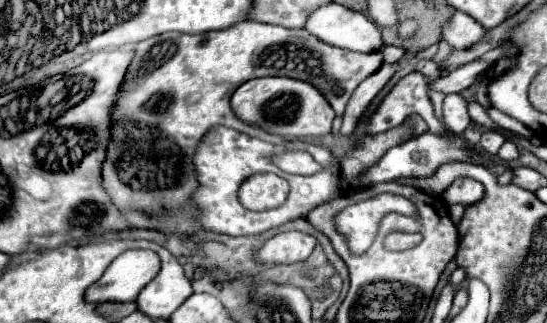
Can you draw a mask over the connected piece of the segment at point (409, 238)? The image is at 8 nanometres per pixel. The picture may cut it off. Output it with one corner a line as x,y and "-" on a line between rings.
393,231
385,237
385,249
389,251
405,251
417,246
423,239
420,233
401,233

